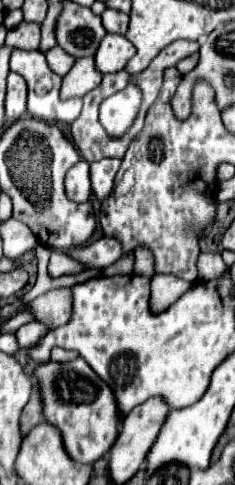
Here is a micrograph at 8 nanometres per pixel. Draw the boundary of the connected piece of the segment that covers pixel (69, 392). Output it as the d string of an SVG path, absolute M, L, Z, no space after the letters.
M76 358L66 364L40 364L34 372L34 382L38 382L42 390L44 418L60 428L66 452L76 462L90 464L110 452L110 446L114 446L114 438L124 418L118 414L114 392L110 392L110 386L106 386L106 382L94 374L84 358Z

